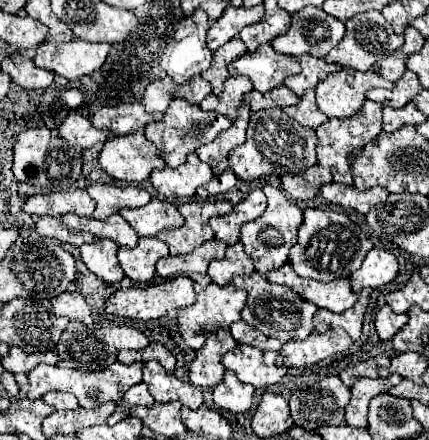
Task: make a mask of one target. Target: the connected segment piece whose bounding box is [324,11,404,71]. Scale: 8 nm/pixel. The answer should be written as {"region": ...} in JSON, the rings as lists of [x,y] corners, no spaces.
{"region":[[[366,11],[346,21],[344,39],[324,59],[328,63],[340,63],[342,67],[354,67],[358,71],[368,71],[378,59],[394,53],[402,43],[404,43],[404,37],[392,31],[392,27],[388,25],[388,21],[384,21],[380,11]]]}

